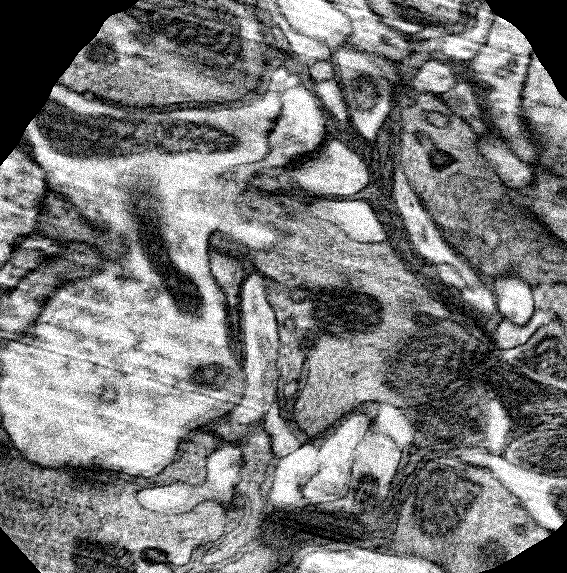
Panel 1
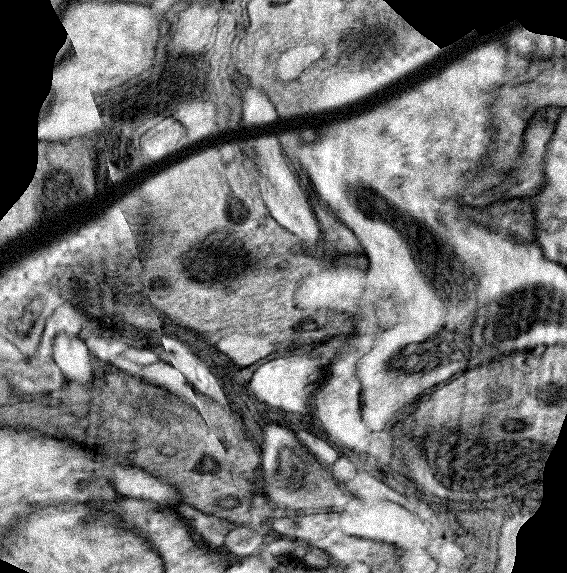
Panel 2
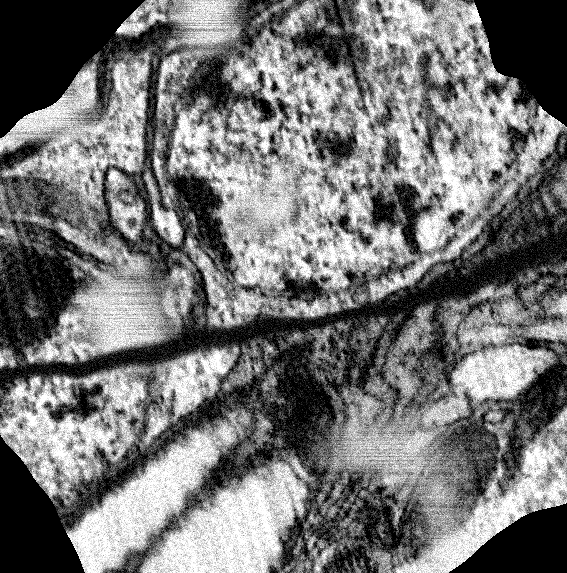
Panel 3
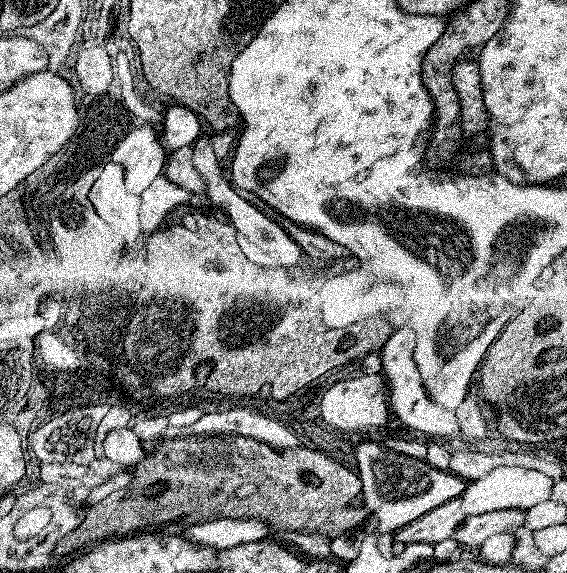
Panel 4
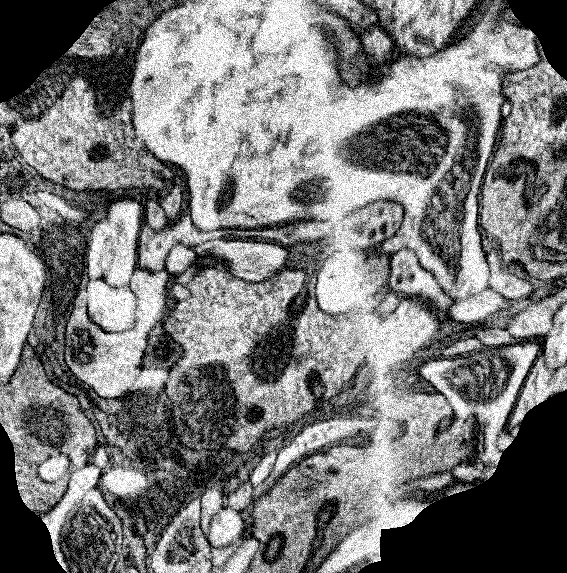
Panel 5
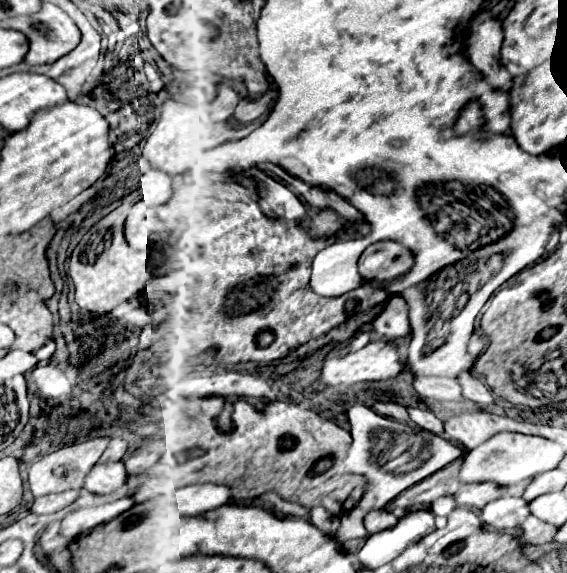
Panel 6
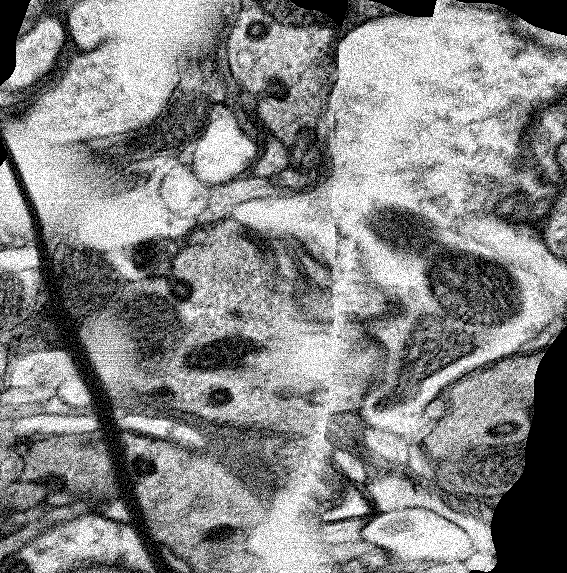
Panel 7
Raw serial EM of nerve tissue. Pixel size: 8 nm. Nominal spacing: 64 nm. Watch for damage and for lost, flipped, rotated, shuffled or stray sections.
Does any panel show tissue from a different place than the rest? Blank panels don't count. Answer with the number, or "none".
3

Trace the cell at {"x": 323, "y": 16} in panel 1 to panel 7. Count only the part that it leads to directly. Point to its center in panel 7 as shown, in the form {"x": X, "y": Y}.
{"x": 412, "y": 535}

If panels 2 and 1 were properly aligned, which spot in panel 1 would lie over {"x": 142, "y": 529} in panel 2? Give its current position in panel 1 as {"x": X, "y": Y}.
{"x": 525, "y": 129}

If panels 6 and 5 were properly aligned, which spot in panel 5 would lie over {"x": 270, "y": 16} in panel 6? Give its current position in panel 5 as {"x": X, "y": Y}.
{"x": 143, "y": 107}

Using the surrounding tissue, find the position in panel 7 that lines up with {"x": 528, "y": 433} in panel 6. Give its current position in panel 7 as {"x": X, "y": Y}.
{"x": 442, "y": 516}

